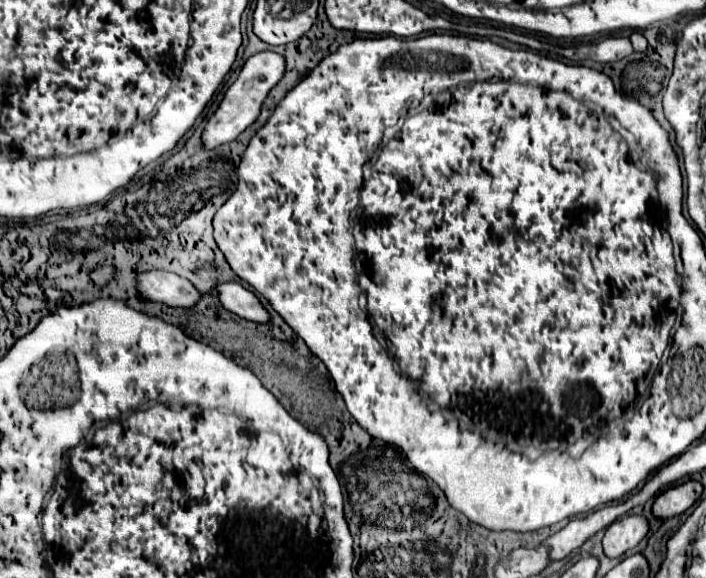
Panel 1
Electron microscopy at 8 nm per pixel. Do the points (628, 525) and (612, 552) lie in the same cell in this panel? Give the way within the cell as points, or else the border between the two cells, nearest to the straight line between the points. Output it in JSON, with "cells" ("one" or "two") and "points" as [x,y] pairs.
{"cells":"one","points":[[622,540]]}

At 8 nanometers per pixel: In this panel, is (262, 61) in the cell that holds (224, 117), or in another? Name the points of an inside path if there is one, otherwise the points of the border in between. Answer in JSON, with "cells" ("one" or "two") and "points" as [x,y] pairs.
{"cells":"one","points":[[237,87]]}

